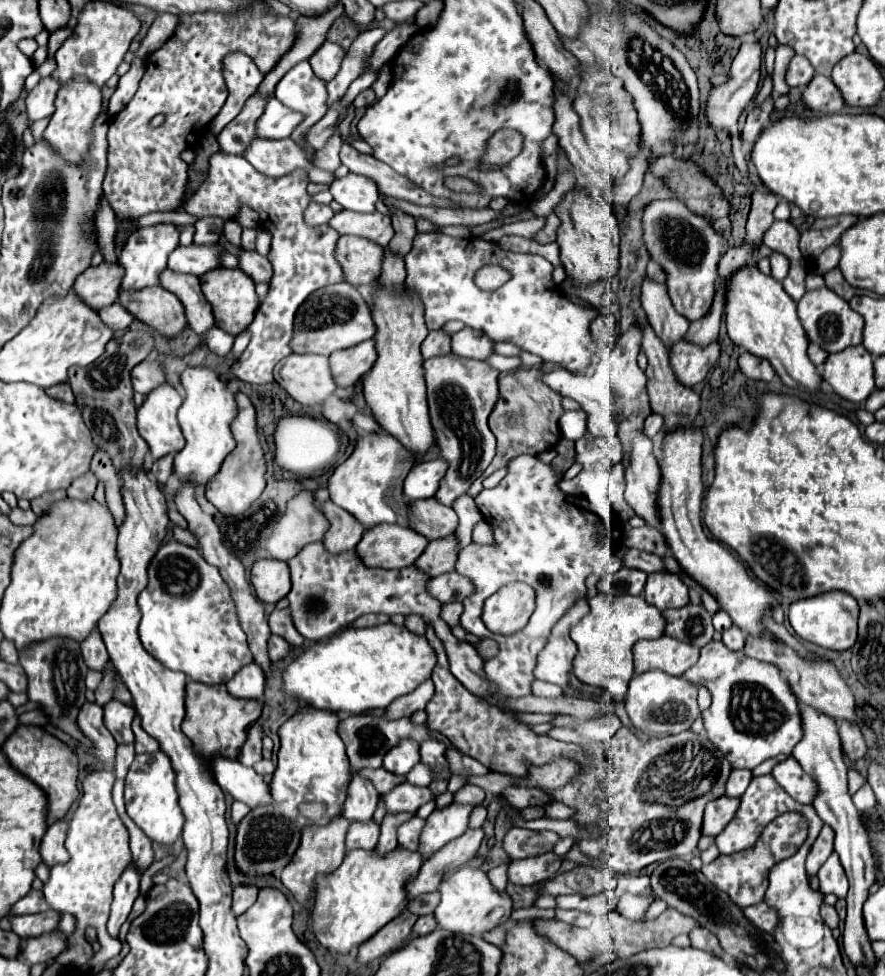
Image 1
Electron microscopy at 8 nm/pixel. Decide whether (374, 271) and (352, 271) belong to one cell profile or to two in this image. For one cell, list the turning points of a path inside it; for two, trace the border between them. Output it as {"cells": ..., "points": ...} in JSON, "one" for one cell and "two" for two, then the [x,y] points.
{"cells":"one","points":[[357,267]]}

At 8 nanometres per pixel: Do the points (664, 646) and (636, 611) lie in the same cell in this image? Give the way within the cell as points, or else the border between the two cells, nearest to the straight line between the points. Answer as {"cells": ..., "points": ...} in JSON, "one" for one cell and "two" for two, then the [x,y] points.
{"cells":"two","points":[[634,674],[634,661],[632,656],[632,650],[635,646],[635,643],[638,643],[642,640],[658,639],[659,637],[662,637],[664,634]]}

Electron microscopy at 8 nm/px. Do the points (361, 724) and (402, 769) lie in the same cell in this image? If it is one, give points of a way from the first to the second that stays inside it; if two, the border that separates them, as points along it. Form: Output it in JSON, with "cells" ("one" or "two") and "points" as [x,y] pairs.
{"cells":"two","points":[[383,766],[384,756],[393,747],[395,747],[397,743],[402,742],[404,738],[411,738],[414,742],[419,742],[420,744]]}

